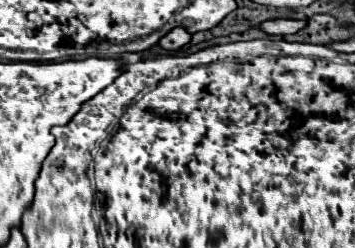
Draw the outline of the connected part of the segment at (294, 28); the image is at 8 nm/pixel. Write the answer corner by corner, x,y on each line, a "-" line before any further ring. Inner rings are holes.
269,19
259,25
259,29
267,35
289,35
297,33
305,27
305,21
293,21
293,19

